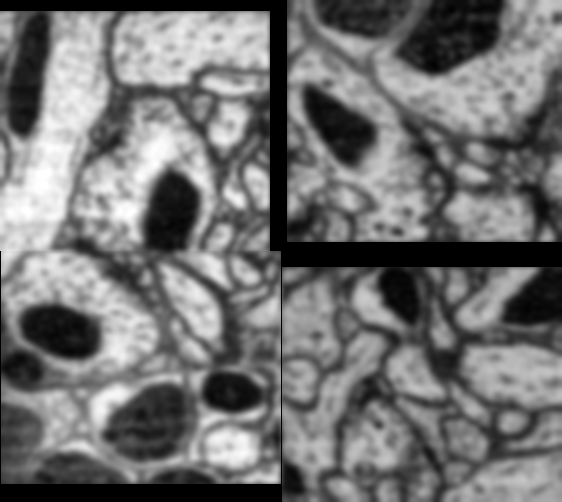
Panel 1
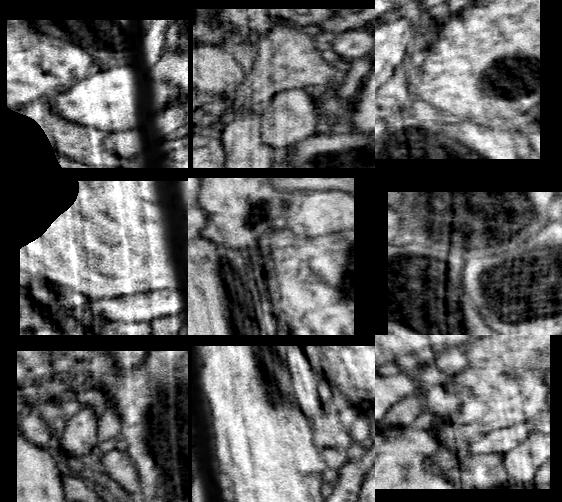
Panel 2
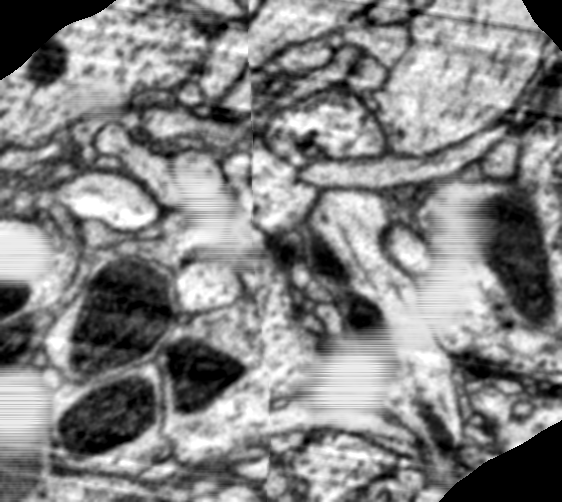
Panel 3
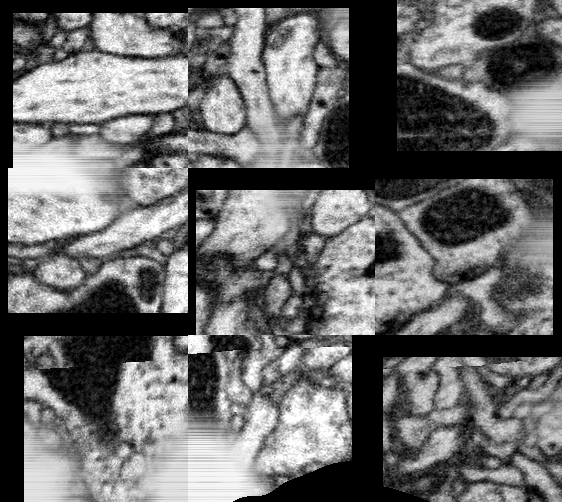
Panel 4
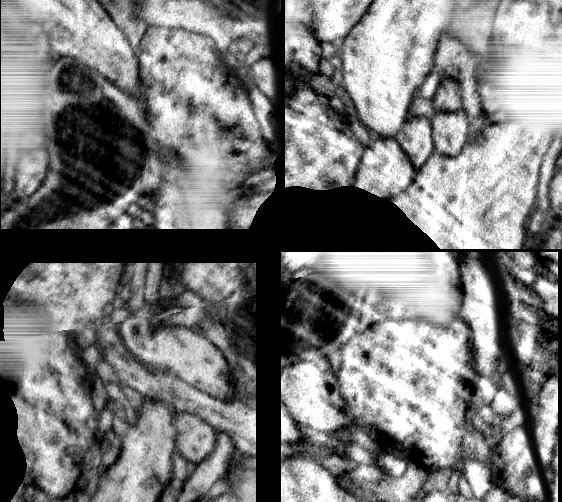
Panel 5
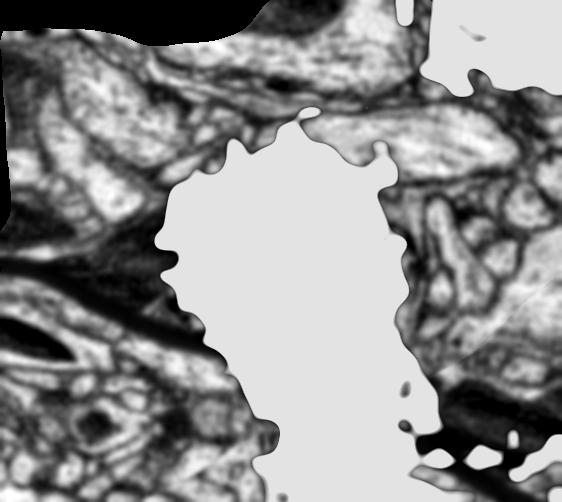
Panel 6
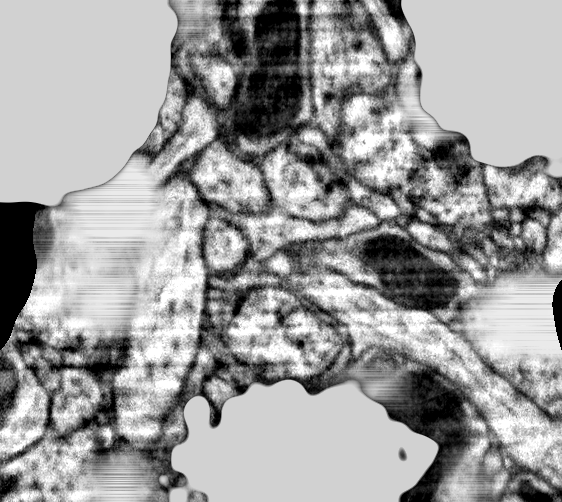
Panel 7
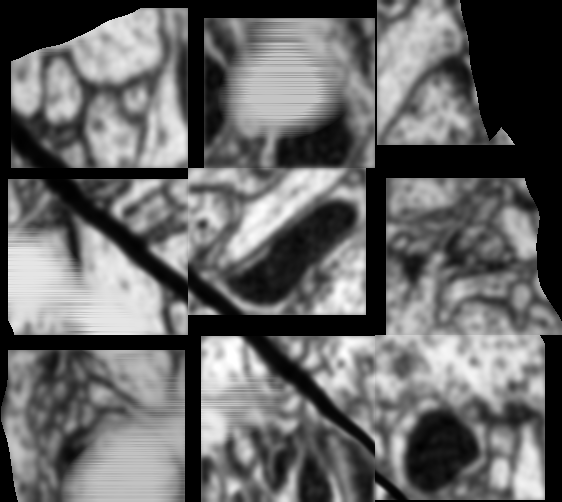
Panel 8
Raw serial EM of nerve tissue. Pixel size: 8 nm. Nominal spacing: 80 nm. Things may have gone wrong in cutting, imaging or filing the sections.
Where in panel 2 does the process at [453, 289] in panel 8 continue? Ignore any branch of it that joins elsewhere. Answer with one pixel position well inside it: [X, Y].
[388, 462]

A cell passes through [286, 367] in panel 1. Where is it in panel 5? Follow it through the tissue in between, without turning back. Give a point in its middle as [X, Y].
[195, 439]

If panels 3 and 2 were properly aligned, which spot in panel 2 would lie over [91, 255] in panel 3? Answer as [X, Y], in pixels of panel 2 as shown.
[411, 109]

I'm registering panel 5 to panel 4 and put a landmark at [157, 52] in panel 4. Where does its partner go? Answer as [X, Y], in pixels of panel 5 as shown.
[91, 497]

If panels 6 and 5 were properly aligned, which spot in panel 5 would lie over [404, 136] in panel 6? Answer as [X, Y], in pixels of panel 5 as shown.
[410, 1]

